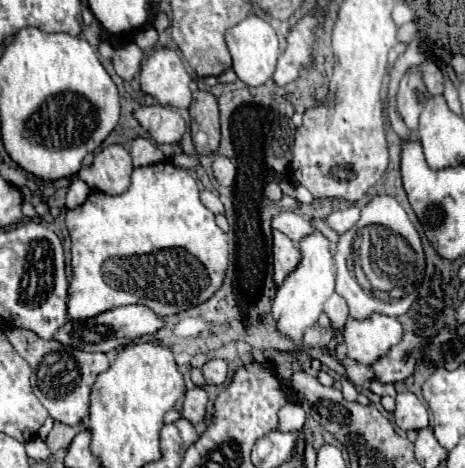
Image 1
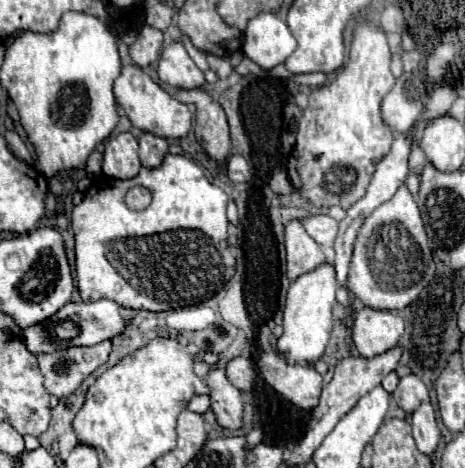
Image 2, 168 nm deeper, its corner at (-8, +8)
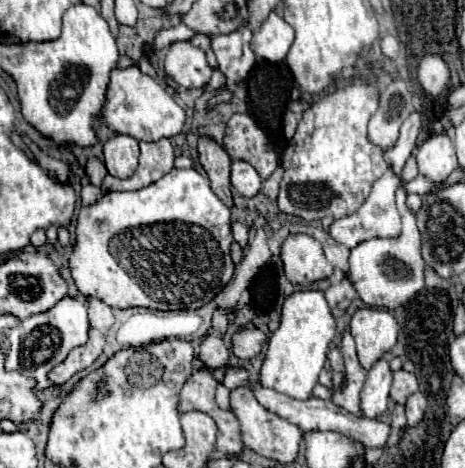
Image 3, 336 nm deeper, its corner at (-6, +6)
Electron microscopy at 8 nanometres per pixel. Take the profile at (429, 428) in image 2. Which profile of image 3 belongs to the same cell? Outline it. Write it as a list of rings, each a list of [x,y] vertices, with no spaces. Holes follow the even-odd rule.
[[[416,392],[408,398],[406,402],[406,418],[408,418],[408,426],[414,428],[422,416],[424,416],[424,410],[426,410],[426,398],[422,392]]]

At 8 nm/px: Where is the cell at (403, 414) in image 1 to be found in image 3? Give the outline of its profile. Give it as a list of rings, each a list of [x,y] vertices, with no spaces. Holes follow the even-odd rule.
[[[404,370],[394,372],[394,382],[392,382],[392,388],[390,388],[390,398],[394,402],[398,402],[398,404],[404,404],[414,392],[418,392],[416,376],[410,374],[410,372],[404,372]]]

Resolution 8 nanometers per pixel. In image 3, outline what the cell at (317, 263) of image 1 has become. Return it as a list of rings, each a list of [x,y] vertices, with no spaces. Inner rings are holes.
[[[298,290],[290,294],[282,306],[280,328],[268,342],[266,360],[262,364],[260,384],[288,394],[296,400],[306,400],[312,394],[318,374],[324,368],[330,342],[336,334],[336,320],[322,290]]]

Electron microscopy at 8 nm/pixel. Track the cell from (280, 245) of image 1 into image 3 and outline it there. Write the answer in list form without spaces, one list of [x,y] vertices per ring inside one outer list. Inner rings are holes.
[[[290,234],[282,244],[286,278],[292,284],[308,286],[332,274],[332,264],[322,252],[322,244],[308,234]]]

